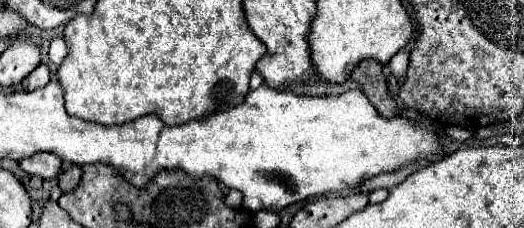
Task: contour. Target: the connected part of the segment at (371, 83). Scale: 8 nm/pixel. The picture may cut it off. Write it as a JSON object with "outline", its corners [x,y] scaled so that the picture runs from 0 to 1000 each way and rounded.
{"outline":[[[687,263],[687,281],[668,325],[668,351],[683,360],[687,395],[714,456],[725,509],[760,509],[760,465],[752,430],[744,430],[729,307],[733,289],[718,263]]]}

